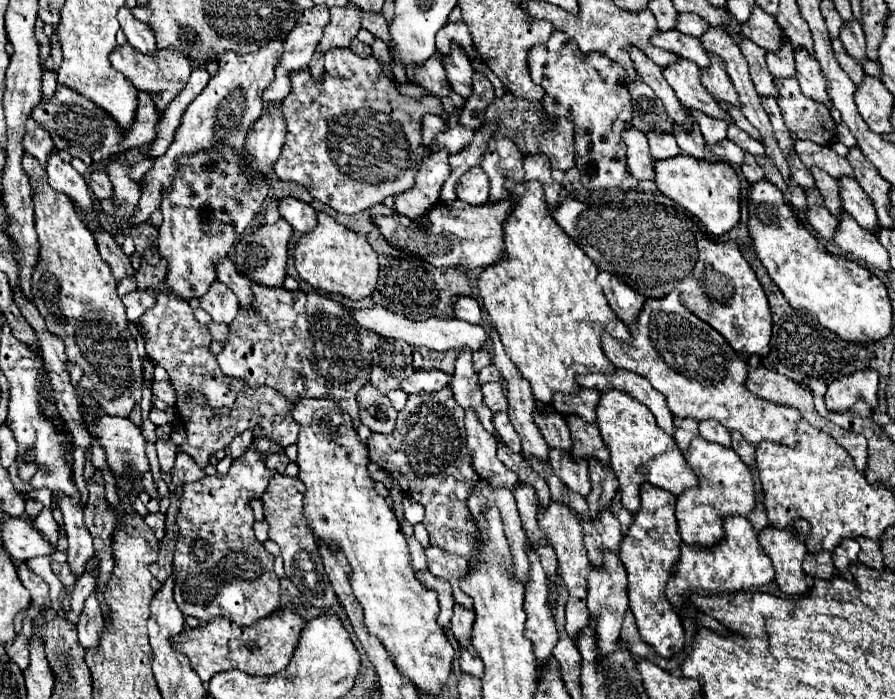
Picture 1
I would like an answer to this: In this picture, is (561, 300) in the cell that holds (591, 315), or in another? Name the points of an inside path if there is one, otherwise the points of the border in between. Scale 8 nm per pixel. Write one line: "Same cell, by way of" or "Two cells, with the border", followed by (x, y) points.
Same cell, by way of (585, 296)

